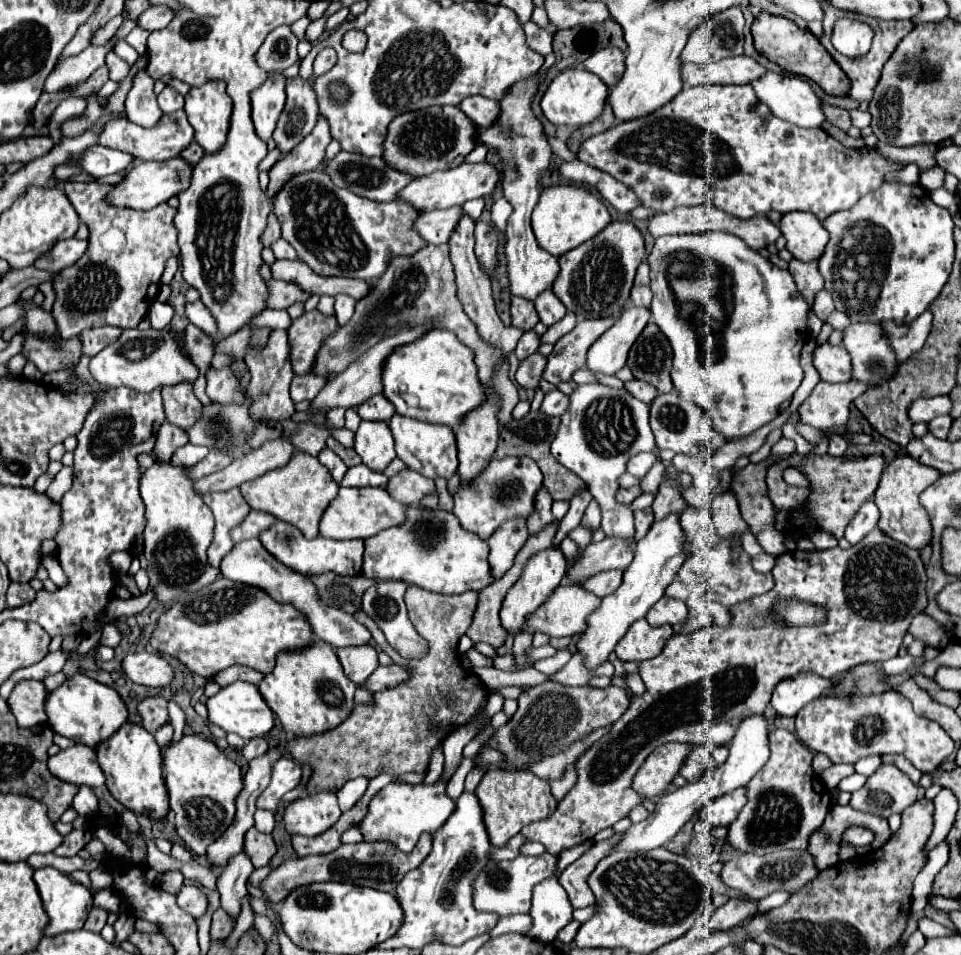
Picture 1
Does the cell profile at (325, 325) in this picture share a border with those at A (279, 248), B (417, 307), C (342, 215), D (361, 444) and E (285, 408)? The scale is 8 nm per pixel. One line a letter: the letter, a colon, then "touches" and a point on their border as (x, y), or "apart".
A: apart
B: touches (319, 348)
C: apart
D: apart
E: touches (288, 352)

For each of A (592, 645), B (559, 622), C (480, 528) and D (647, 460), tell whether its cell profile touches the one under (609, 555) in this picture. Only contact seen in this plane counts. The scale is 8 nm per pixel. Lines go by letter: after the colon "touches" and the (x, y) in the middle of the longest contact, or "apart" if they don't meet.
A: touches (632, 558)
B: touches (573, 583)
C: apart
D: apart

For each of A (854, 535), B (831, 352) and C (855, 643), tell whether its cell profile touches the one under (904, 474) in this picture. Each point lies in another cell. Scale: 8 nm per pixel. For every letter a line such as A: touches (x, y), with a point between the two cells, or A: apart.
A: touches (878, 511)
B: apart
C: touches (897, 539)

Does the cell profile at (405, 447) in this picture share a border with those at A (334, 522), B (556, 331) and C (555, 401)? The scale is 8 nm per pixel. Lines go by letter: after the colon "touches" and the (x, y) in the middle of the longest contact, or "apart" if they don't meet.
A: apart
B: apart
C: apart

